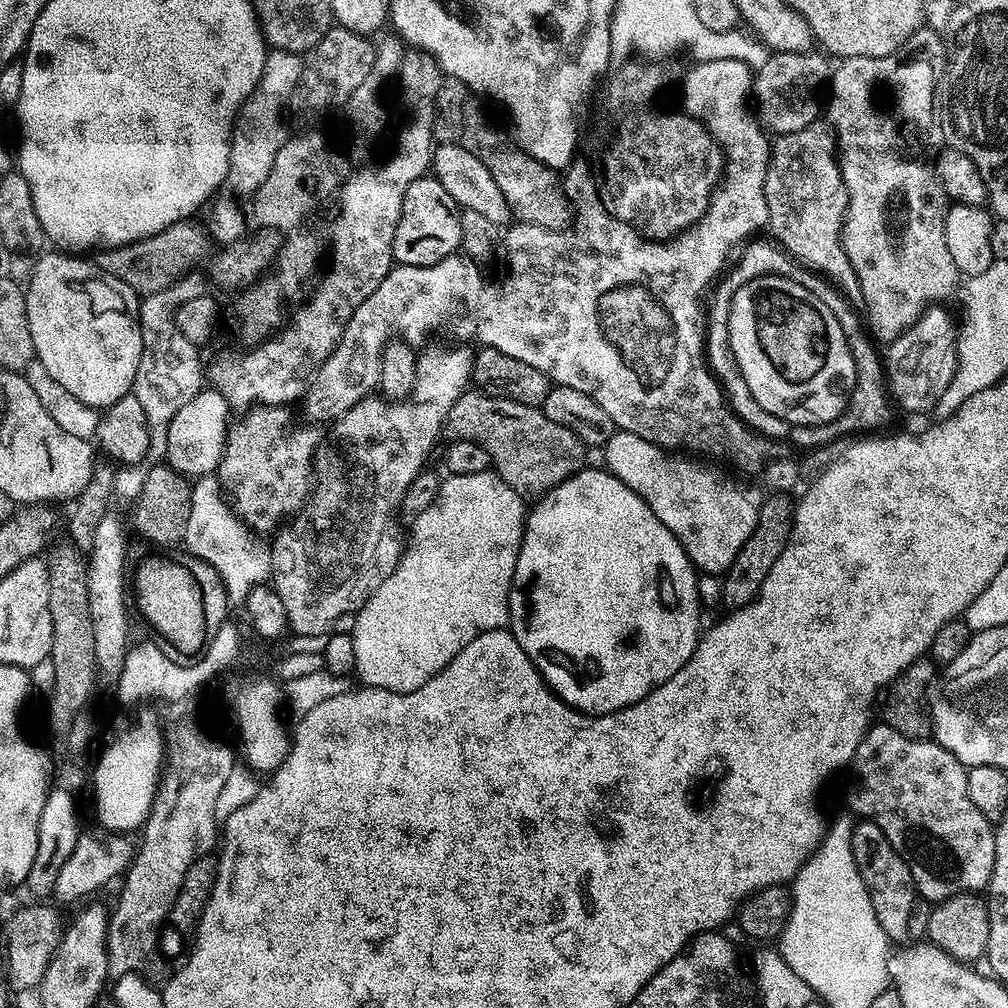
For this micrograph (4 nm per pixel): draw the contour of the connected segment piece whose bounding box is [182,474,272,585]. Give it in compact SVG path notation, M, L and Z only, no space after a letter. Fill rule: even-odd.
M215 475L199 477L191 485L190 518L186 522L183 547L189 553L200 552L197 561L208 556L206 561L212 568L224 568L221 579L228 576L232 584L248 584L248 580L258 580L262 585L272 575L272 553L260 550L253 544L247 525L232 511L227 499L220 490L220 483Z

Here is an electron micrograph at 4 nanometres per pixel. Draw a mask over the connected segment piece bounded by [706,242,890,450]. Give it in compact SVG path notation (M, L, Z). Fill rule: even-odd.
M775 243L751 244L747 245L749 248L745 250L744 257L732 269L730 269L731 267L727 269L727 272L729 271L728 277L726 277L726 272L723 279L715 285L715 288L717 287L716 297L712 300L712 309L709 312L707 309L706 312L706 363L712 375L716 377L732 411L744 421L747 427L761 437L784 436L790 432L791 442L804 448L803 450L837 443L842 436L852 432L860 432L863 428L878 427L888 412L884 403L889 403L890 400L889 393L886 391L886 368L882 363L881 353L880 356L876 353L875 346L877 347L877 345L874 343L873 337L866 331L861 317L860 320L856 317L857 309L849 304L823 275L801 266L797 261L785 255ZM759 276L785 276L798 282L798 286L806 286L806 290L810 290L810 294L814 294L814 298L819 298L825 306L830 306L830 314L834 314L834 318L838 318L838 326L842 326L842 330L846 334L846 342L850 346L856 367L856 388L852 391L852 398L847 410L838 419L831 420L830 423L826 424L793 425L789 428L789 425L785 424L782 418L762 410L762 406L758 406L758 402L750 394L750 390L746 386L746 378L742 378L740 367L736 365L736 359L732 353L730 338L728 337L728 319L730 318L730 306L734 294L746 282Z

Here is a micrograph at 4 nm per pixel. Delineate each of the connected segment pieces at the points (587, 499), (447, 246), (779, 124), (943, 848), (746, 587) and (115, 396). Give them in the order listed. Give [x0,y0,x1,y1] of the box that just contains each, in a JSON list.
[[508,470,702,716],[393,174,461,266],[752,50,830,136],[847,722,996,902],[720,494,794,609],[24,250,143,410]]

